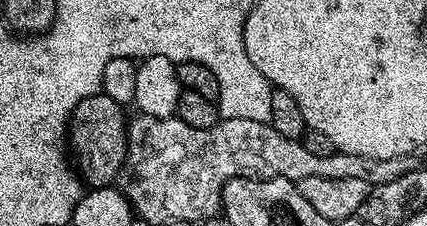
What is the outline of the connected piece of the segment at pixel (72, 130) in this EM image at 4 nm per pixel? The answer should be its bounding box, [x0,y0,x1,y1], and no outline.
[67,91,129,189]

